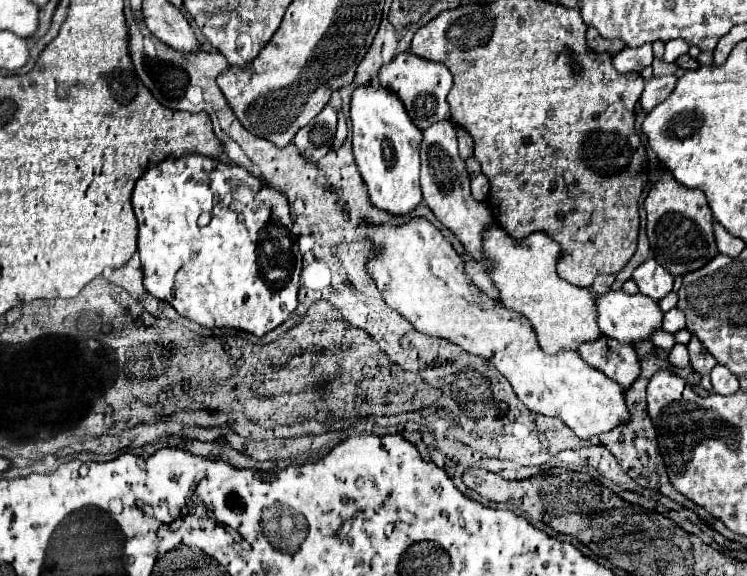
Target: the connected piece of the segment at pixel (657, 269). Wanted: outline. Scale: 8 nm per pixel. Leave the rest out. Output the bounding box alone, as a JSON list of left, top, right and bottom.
[633,259,673,301]

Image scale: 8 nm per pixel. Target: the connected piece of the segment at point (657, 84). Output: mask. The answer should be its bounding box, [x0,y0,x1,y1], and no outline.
[639,77,677,113]

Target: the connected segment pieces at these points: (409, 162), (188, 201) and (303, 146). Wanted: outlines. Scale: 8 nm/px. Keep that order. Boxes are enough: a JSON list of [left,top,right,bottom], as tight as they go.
[[351,85,421,215],[133,155,301,337],[293,105,337,161]]

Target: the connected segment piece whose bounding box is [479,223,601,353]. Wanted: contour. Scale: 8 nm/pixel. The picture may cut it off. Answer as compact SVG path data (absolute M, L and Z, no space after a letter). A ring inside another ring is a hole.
M491 223L491 225L485 227L483 245L481 245L483 259L479 263L483 265L485 273L491 277L491 281L493 281L497 293L499 293L497 301L505 309L523 313L523 317L527 317L527 321L531 323L531 327L537 333L539 347L545 353L557 353L561 349L573 349L573 351L577 351L579 343L593 341L593 339L597 339L601 335L601 331L597 327L597 321L595 321L595 299L593 299L591 291L589 289L583 289L583 287L573 287L565 279L559 279L559 275L555 271L557 257L561 255L559 249L561 249L559 243L555 239L547 237L545 233L529 233L527 237L519 239L519 243L517 243L517 239L511 237L497 223Z

